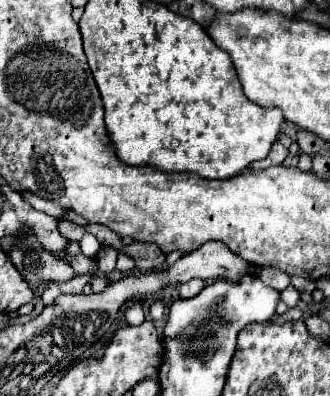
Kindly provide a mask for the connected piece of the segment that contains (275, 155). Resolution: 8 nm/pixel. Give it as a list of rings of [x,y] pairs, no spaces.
[[[281,136],[281,138],[273,144],[269,156],[263,158],[263,160],[259,160],[259,162],[253,162],[251,168],[269,168],[269,166],[279,166],[279,164],[283,164],[283,160],[285,160],[287,154],[289,154],[289,146],[291,146],[291,138],[289,138],[289,136]]]

